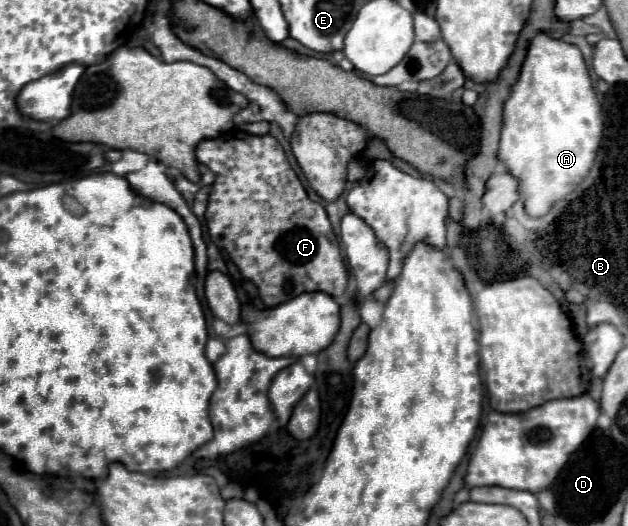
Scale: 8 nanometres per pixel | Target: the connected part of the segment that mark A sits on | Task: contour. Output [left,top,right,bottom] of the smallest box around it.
[499,34,603,216]

